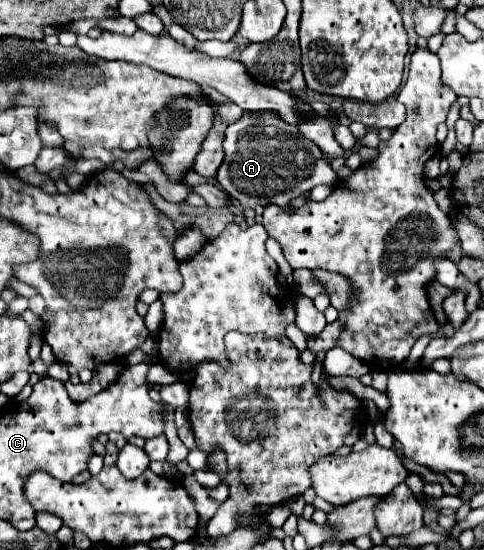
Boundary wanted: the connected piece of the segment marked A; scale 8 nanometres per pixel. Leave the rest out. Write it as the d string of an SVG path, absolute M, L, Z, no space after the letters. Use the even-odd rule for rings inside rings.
M270 110L262 112L244 112L242 118L226 128L226 138L224 138L224 164L218 170L218 184L232 194L232 198L238 200L242 210L254 210L258 206L266 204L278 204L278 206L288 206L292 196L304 196L318 184L332 184L338 180L336 172L330 168L326 160L322 160L322 150L314 144L308 142L300 134L300 130L284 120L278 118L278 114L272 114Z

